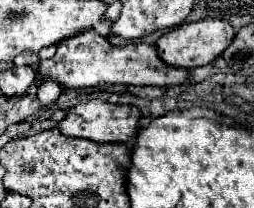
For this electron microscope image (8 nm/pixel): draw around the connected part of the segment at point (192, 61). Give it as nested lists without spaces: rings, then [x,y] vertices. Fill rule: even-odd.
[[[202,19],[196,23],[184,23],[166,31],[156,41],[156,51],[162,57],[162,61],[166,61],[166,65],[174,65],[176,69],[194,69],[212,63],[230,45],[234,33],[236,33],[234,27],[228,21],[220,19]]]

